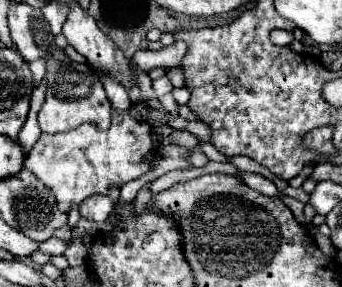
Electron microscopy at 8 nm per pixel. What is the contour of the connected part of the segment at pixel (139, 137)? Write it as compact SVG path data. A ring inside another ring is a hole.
M112 113L112 125L108 131L98 131L96 127L90 127L90 123L84 123L58 135L42 133L28 153L24 167L34 171L34 175L54 191L58 205L68 211L70 205L78 205L90 195L108 193L110 185L138 179L150 169L152 155L152 131L148 123L136 121L128 113Z

